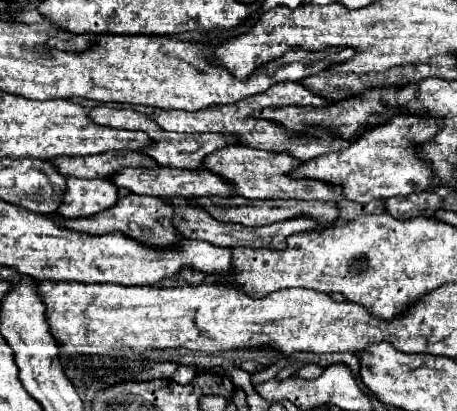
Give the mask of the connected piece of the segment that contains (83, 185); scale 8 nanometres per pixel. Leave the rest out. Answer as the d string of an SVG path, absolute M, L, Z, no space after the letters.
M69 178L65 198L57 208L57 214L63 218L93 216L101 210L111 208L115 202L117 202L117 186L113 186L111 180Z

